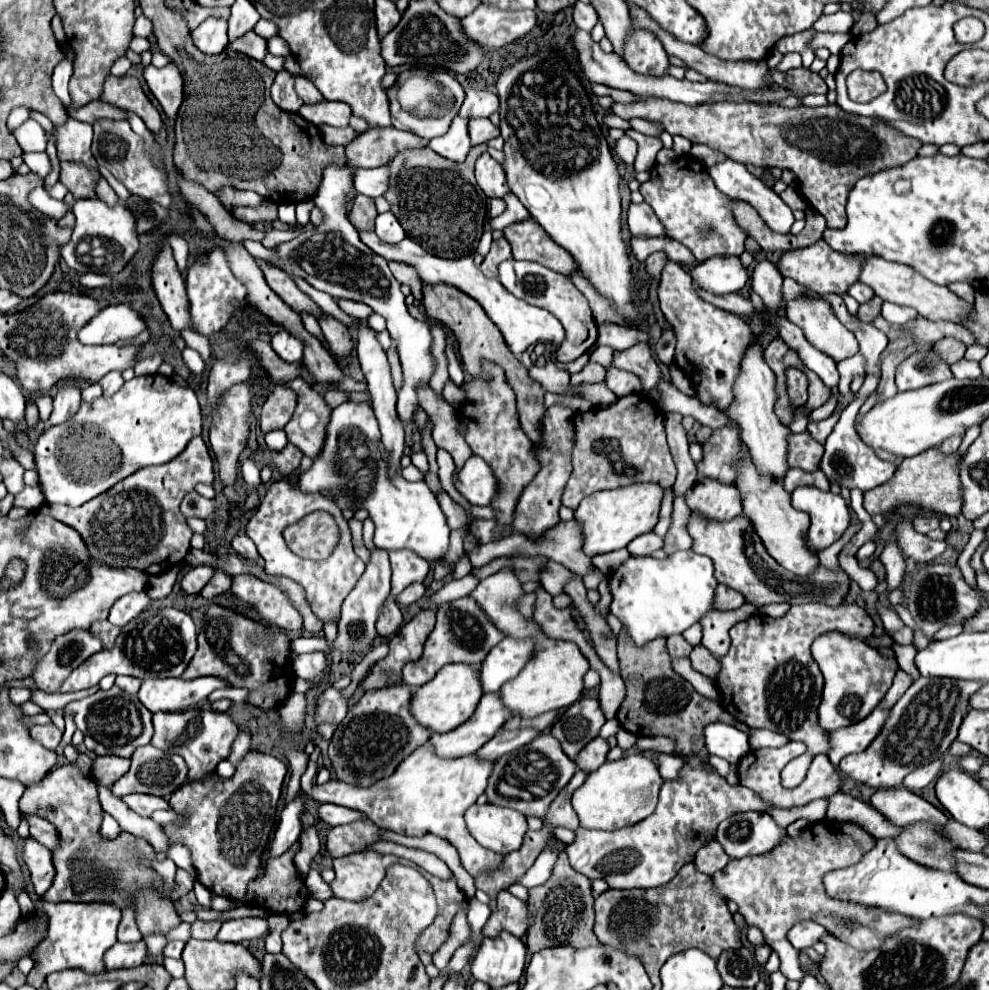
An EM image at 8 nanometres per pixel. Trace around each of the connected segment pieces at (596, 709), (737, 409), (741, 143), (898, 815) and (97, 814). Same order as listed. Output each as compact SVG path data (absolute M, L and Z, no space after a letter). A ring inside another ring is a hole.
M580 699L560 715L550 733L560 741L564 753L576 761L578 753L600 735L604 723L600 703L596 699Z
M758 339L754 349L746 353L746 361L742 361L742 373L738 375L738 385L734 389L736 399L734 399L734 405L728 409L728 413L742 427L740 437L744 445L750 449L750 457L758 473L778 479L778 477L784 477L788 471L786 455L788 455L790 429L784 427L774 413L774 405L778 399L774 385L776 385L774 371L764 363L764 357L760 351L760 339Z
M636 95L632 103L612 103L612 111L622 119L642 117L660 123L670 135L704 143L742 165L790 169L798 179L804 199L826 219L830 229L846 227L844 207L854 181L888 167L904 165L922 145L884 121L846 113L838 109L838 105L782 107L748 101L686 105L664 97Z
M906 787L878 789L872 795L872 807L896 827L904 827L914 821L934 821L936 825L946 825L948 821L948 817L940 809L908 791Z
M74 763L58 767L38 785L26 787L20 799L20 809L26 813L40 813L44 819L50 819L60 833L62 847L54 851L56 877L52 889L42 895L44 901L112 901L122 907L122 897L126 897L126 893L138 893L138 929L144 937L154 933L168 935L170 929L182 923L174 905L166 905L166 901L150 889L154 877L146 873L146 865L154 859L154 849L150 849L146 841L130 837L130 833L122 833L114 841L104 841L98 835L102 823L98 791L94 789L94 781L82 775Z

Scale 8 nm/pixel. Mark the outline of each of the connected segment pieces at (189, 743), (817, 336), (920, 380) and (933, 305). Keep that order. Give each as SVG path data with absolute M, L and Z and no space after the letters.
M186 709L186 711L174 711L174 713L154 713L154 741L152 745L178 753L188 763L188 777L200 779L206 773L212 773L220 761L224 761L230 755L232 741L238 735L236 723L226 715L212 709Z
M806 295L806 297L796 297L792 301L786 301L786 317L790 317L790 321L794 321L806 333L806 339L816 349L820 349L822 353L834 357L836 361L842 361L842 359L854 355L858 351L858 341L856 341L854 333L848 331L840 323L840 319L834 315L834 309L830 307L830 303L824 301L822 297Z
M924 351L918 355L912 355L904 363L898 365L896 369L896 387L898 391L908 391L908 389L920 389L924 385L930 385L934 381L944 381L950 379L950 367L942 363L936 353Z
M860 255L862 259L862 271L860 271L860 283L866 283L868 287L874 289L874 293L878 297L882 297L884 301L892 301L896 305L908 305L908 307L914 307L922 317L926 319L934 319L934 321L940 321L940 319L946 319L946 321L954 321L958 323L962 317L966 317L972 307L966 305L962 299L958 299L948 287L938 287L930 281L926 281L922 275L914 273L914 269L902 265L902 263L892 263L892 261L886 261L886 259L880 259L876 255L872 257L866 257L866 255Z

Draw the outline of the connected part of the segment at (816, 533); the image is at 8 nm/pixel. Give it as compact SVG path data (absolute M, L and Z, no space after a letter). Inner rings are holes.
M798 487L792 493L792 505L810 515L808 545L814 551L830 547L850 525L850 511L842 495L818 487Z

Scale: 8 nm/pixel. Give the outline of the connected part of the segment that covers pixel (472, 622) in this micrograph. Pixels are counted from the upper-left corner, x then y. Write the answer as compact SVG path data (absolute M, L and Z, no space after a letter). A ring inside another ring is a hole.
M462 597L458 601L440 605L436 617L438 621L424 645L424 655L418 661L406 663L402 669L402 681L412 685L414 689L428 683L448 663L468 663L478 667L480 661L486 659L490 649L506 637L506 633L502 633L500 629L496 629L492 623L486 621L482 611L478 609L478 605L474 605L474 599L470 597Z

